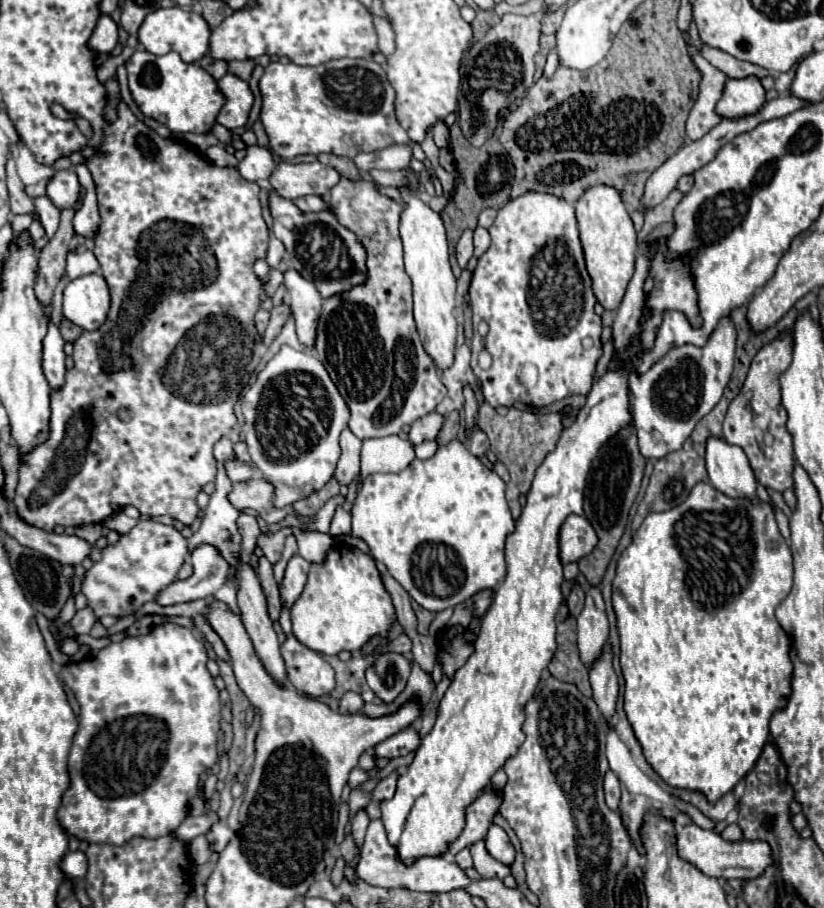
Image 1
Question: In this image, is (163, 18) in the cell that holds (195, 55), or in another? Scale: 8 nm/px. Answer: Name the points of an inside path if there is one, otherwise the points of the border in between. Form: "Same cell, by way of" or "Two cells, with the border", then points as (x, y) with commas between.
Same cell, by way of (194, 51)

